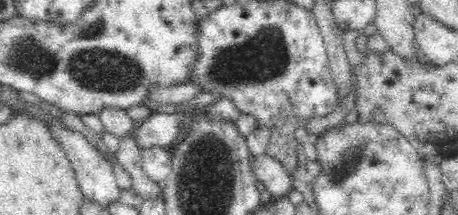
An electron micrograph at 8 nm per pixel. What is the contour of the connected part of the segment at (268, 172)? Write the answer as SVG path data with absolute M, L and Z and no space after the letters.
M267 152L252 157L251 170L273 199L285 197L293 189L292 174Z

